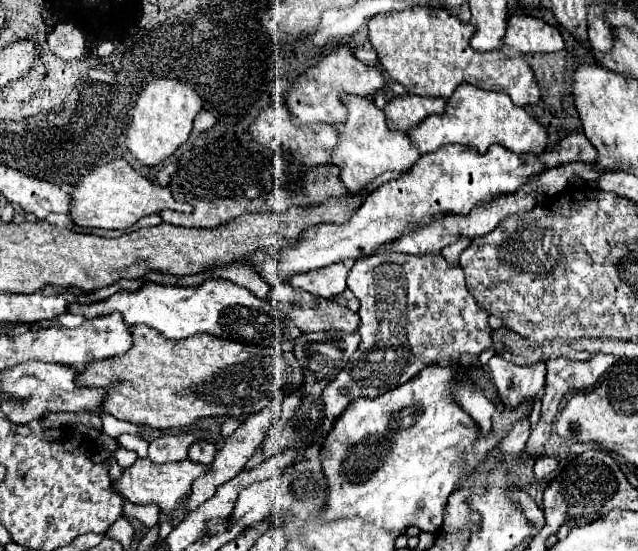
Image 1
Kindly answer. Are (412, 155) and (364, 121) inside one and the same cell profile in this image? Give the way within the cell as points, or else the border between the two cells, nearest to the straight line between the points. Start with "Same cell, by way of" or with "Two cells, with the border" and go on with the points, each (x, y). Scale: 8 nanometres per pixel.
Same cell, by way of (381, 150)

